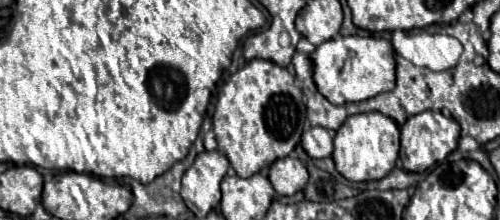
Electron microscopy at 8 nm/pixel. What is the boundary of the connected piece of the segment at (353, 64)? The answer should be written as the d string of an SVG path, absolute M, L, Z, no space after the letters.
M335 35L329 41L321 43L309 57L313 61L313 81L317 85L317 91L333 105L365 101L393 89L397 71L395 51L393 45L383 37Z

